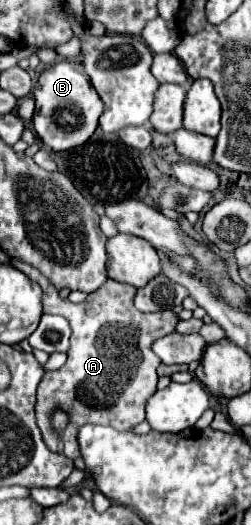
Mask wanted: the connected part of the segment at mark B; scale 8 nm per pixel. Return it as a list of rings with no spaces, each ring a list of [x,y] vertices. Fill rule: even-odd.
[[[61,61],[47,67],[37,79],[33,97],[35,97],[35,115],[33,115],[35,131],[39,139],[53,151],[67,151],[83,145],[97,129],[97,119],[105,111],[105,105],[101,97],[97,97],[97,91],[93,89],[81,61]]]

